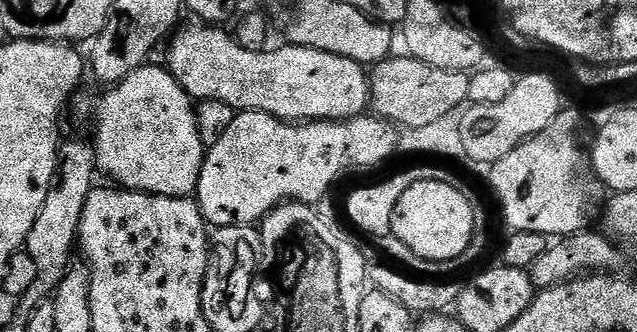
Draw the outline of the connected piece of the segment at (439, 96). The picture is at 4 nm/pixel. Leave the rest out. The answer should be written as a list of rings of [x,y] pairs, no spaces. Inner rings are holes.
[[[411,56],[396,57],[386,57],[371,67],[370,110],[373,115],[383,118],[385,122],[390,122],[397,128],[405,126],[405,131],[411,132],[418,128],[426,128],[430,124],[438,124],[438,120],[443,118],[453,117],[457,113],[455,110],[459,111],[468,102],[468,74],[430,68],[430,64],[422,64],[422,60]]]

